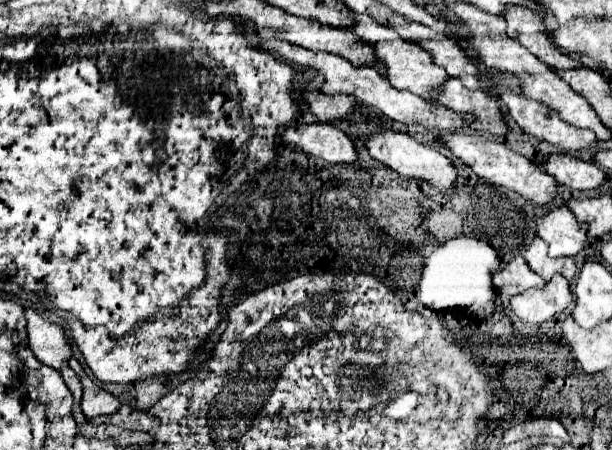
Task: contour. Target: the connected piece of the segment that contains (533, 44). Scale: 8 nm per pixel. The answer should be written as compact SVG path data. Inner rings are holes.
M516 34L514 38L520 40L520 44L524 44L534 56L538 56L538 58L540 58L542 62L546 62L548 66L554 66L554 68L558 68L558 70L582 66L580 60L562 54L562 52L548 40L546 34Z

